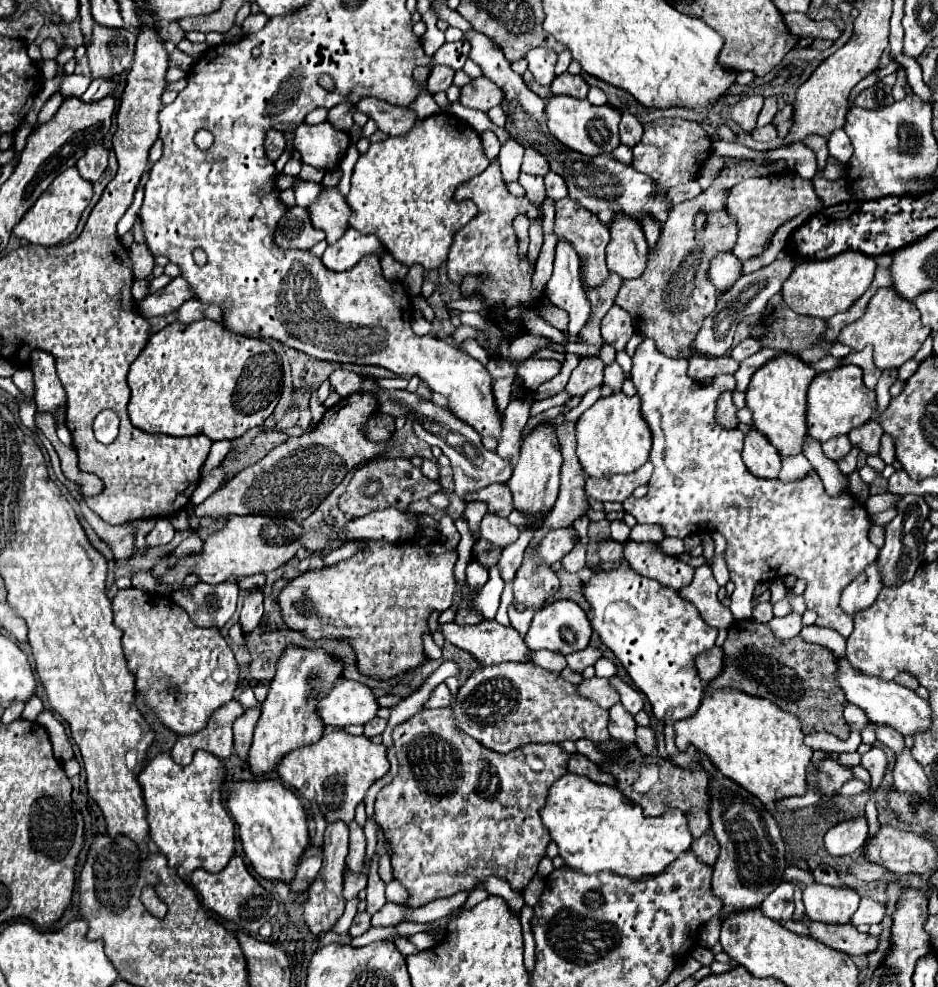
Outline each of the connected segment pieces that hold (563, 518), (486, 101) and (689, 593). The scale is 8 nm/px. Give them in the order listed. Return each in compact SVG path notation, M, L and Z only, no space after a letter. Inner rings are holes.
M558 419L556 433L560 441L560 451L564 457L562 463L562 481L560 481L560 493L556 499L556 505L550 513L550 517L542 523L540 531L534 537L544 537L546 531L558 529L558 527L570 527L574 519L586 513L588 501L584 493L584 471L576 457L576 439L574 439L574 423L562 425L564 419Z
M476 77L460 89L460 103L470 109L488 111L502 101L502 91L486 77Z
M708 565L696 567L694 581L688 587L680 589L680 595L698 607L702 619L708 625L712 625L716 629L728 629L734 623L734 617L720 603L716 593L718 593L718 583L716 583L712 569Z

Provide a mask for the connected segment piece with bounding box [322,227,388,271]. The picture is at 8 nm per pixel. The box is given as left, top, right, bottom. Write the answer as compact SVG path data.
M350 227L338 243L328 245L328 249L322 255L322 261L332 271L346 271L352 269L366 255L382 257L384 253L388 251L386 247L382 247L378 237L362 235Z

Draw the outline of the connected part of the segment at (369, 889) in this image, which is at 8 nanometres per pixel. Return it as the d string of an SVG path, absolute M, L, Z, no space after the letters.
M374 853L372 857L372 867L370 867L370 873L368 873L368 885L366 885L366 903L368 903L368 913L376 913L384 903L386 903L386 897L384 897L384 887L386 883L380 879L378 875L378 853Z

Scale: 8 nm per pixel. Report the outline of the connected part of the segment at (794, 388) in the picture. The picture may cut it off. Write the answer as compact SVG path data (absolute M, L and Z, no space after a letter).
M782 353L778 359L770 359L762 371L752 375L746 389L746 407L754 415L754 427L768 437L768 441L780 451L780 455L796 455L802 451L802 441L808 435L806 429L806 389L816 377L816 371L800 361L792 353Z

